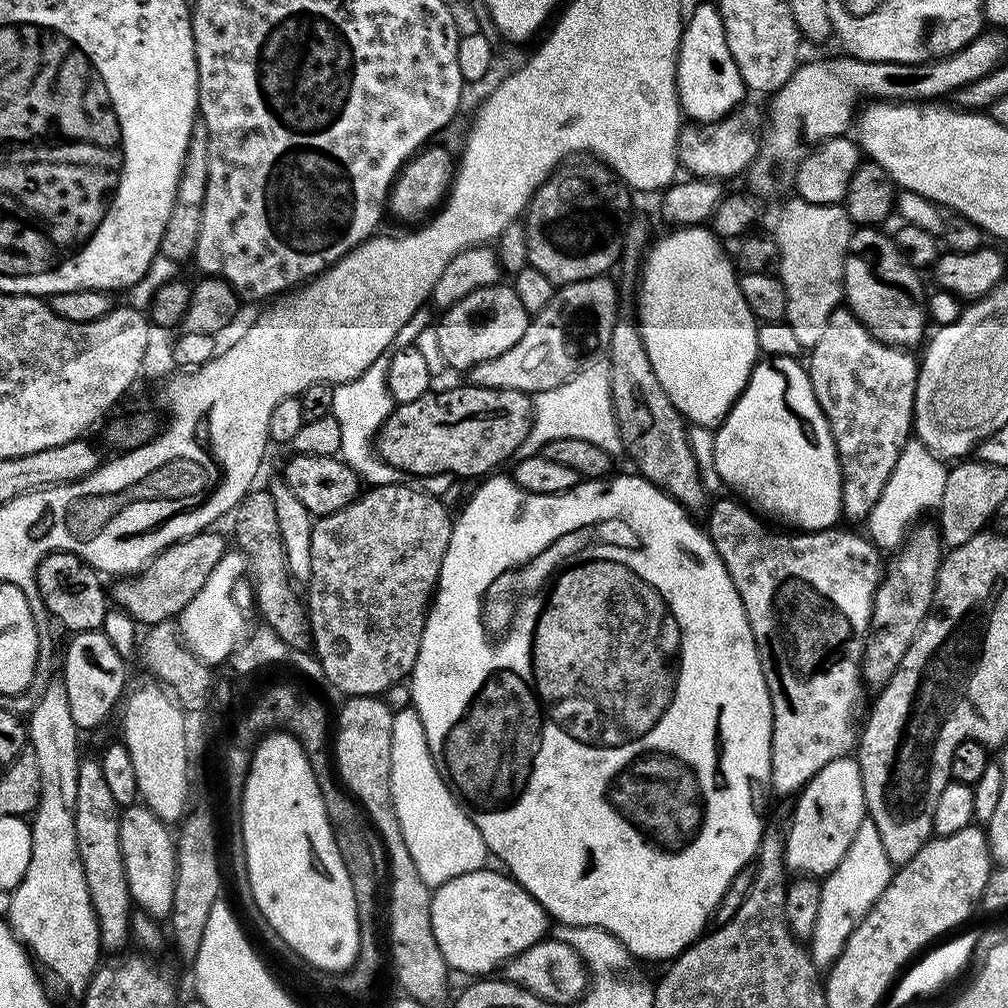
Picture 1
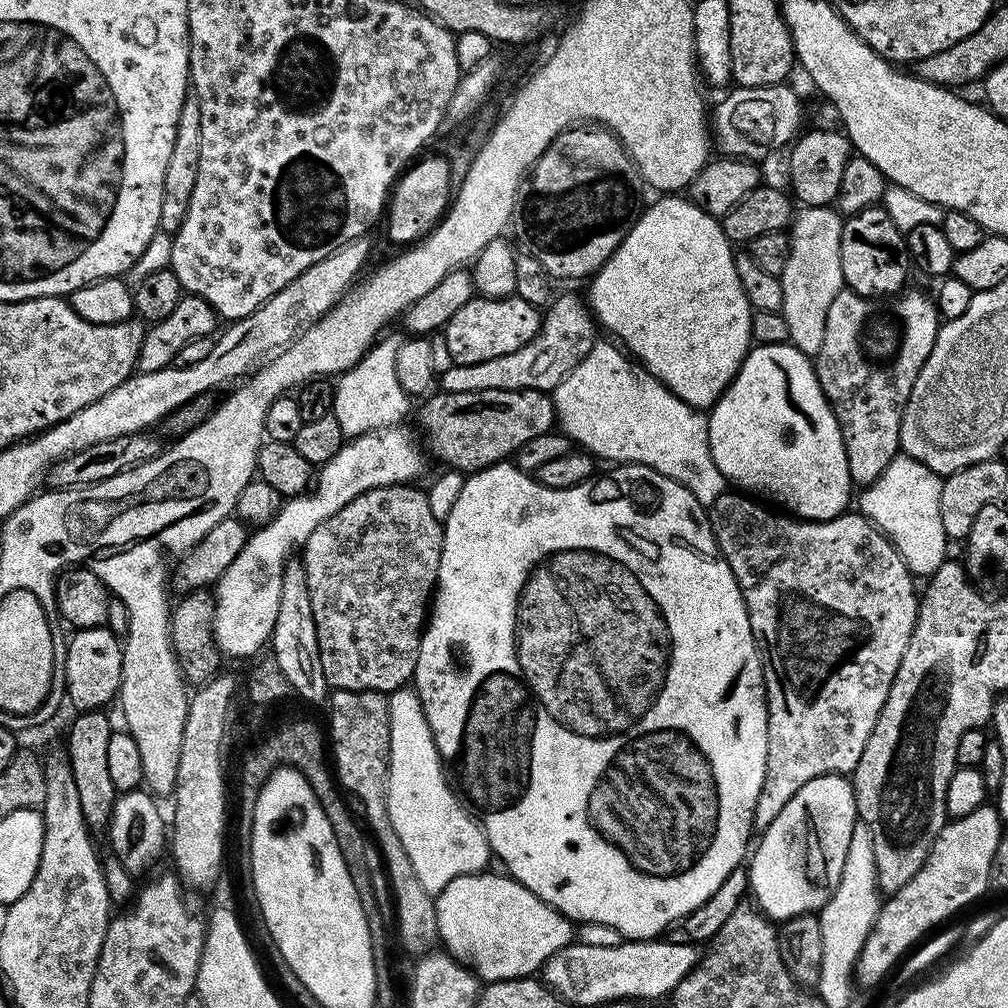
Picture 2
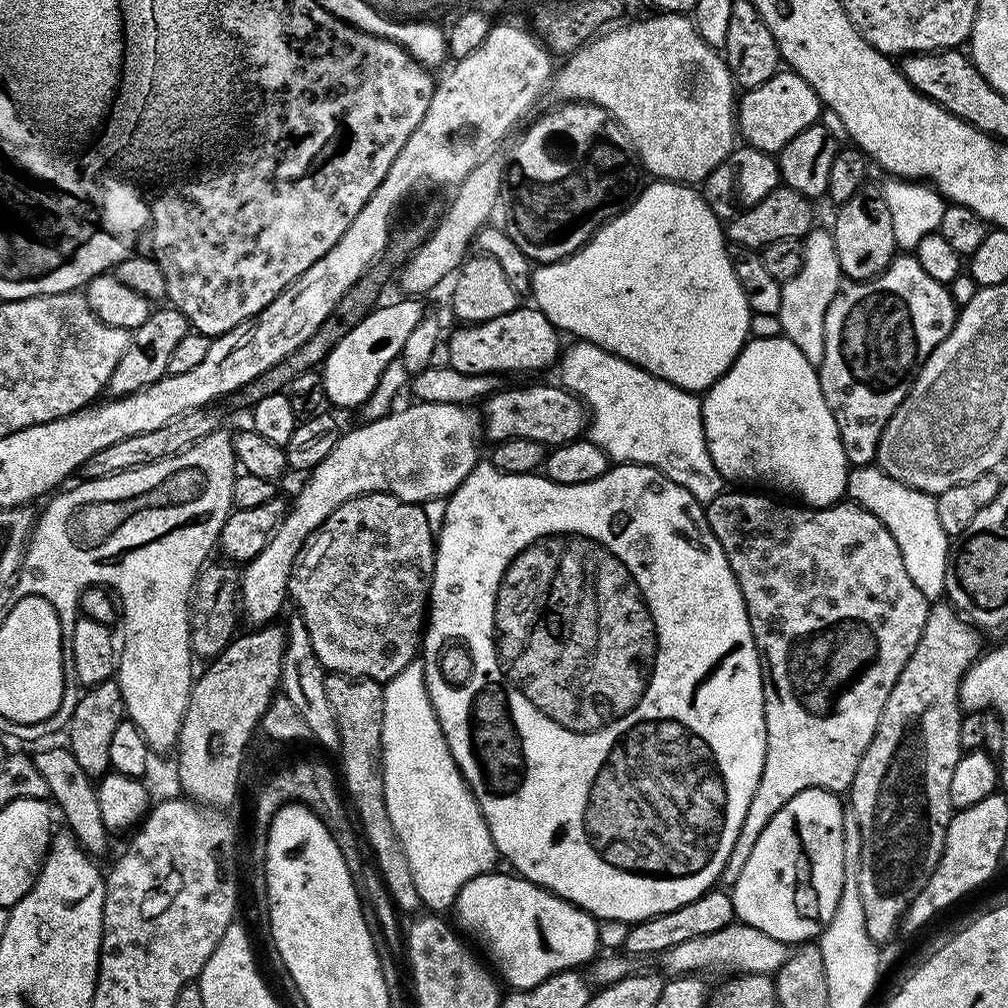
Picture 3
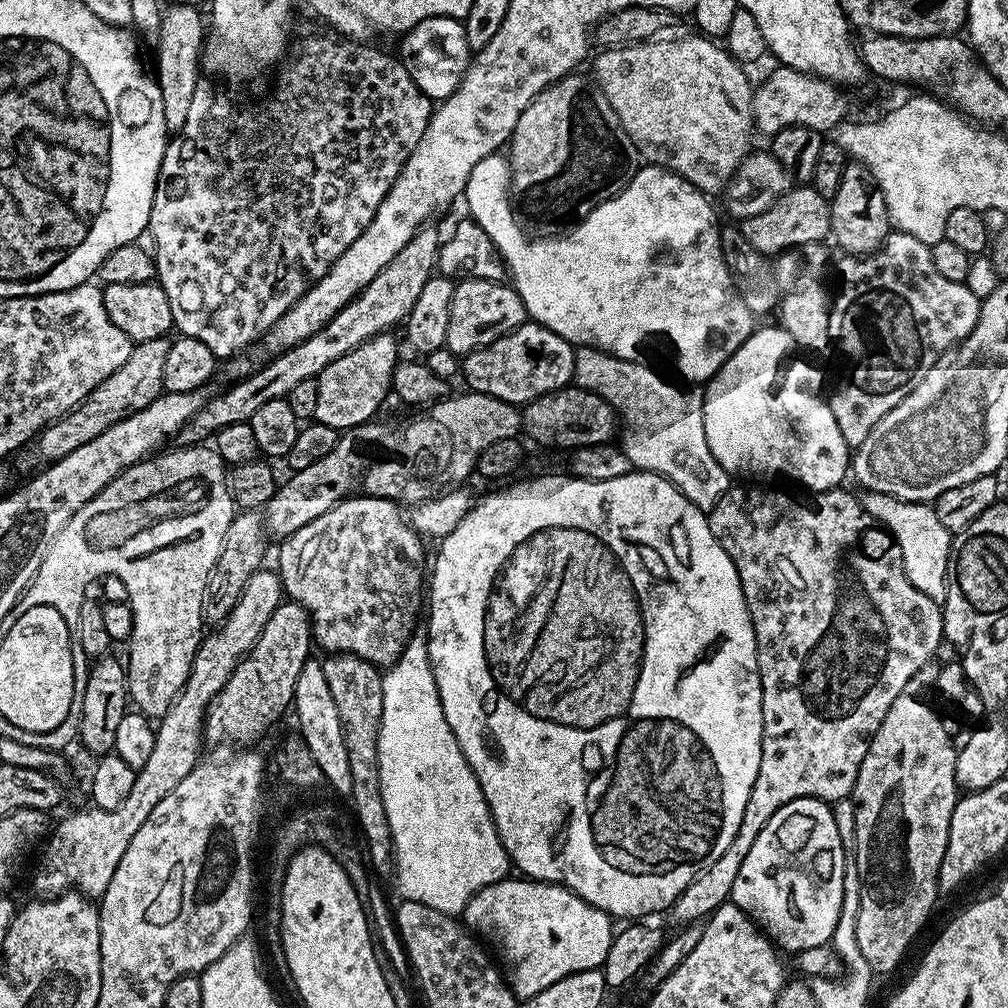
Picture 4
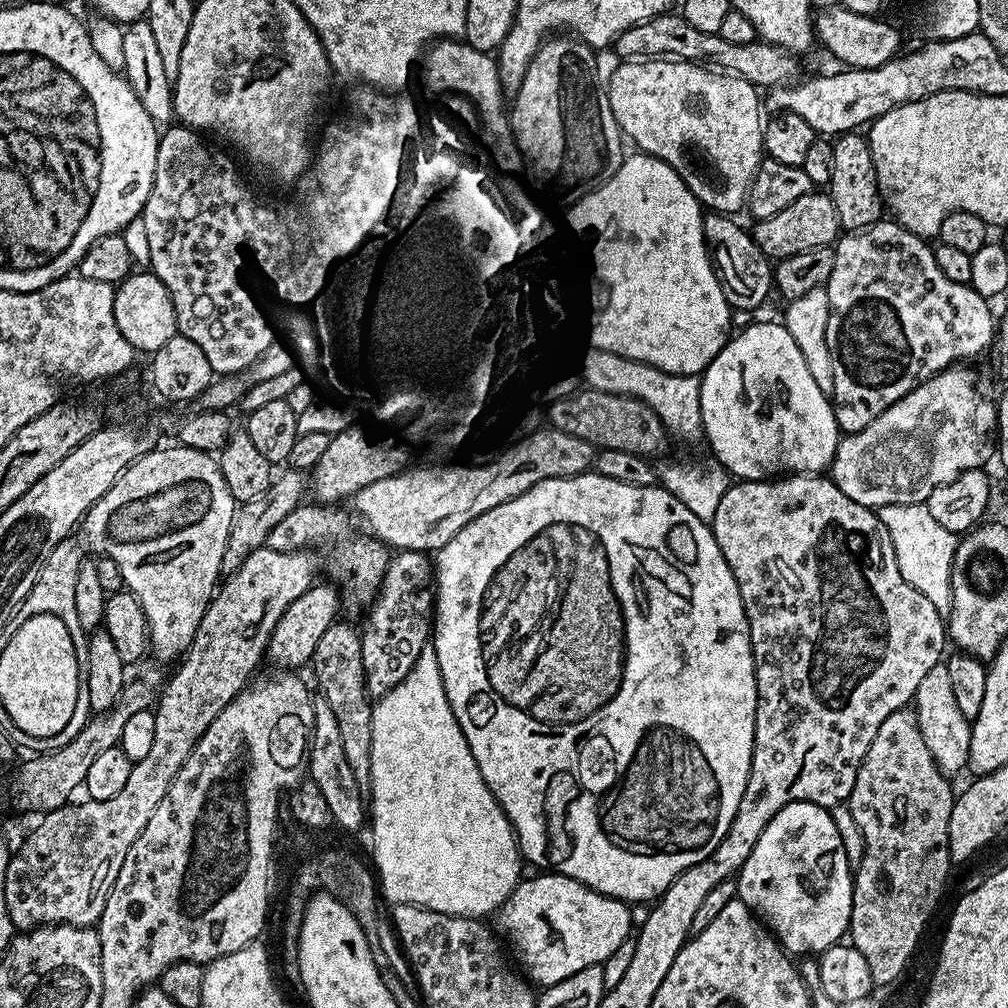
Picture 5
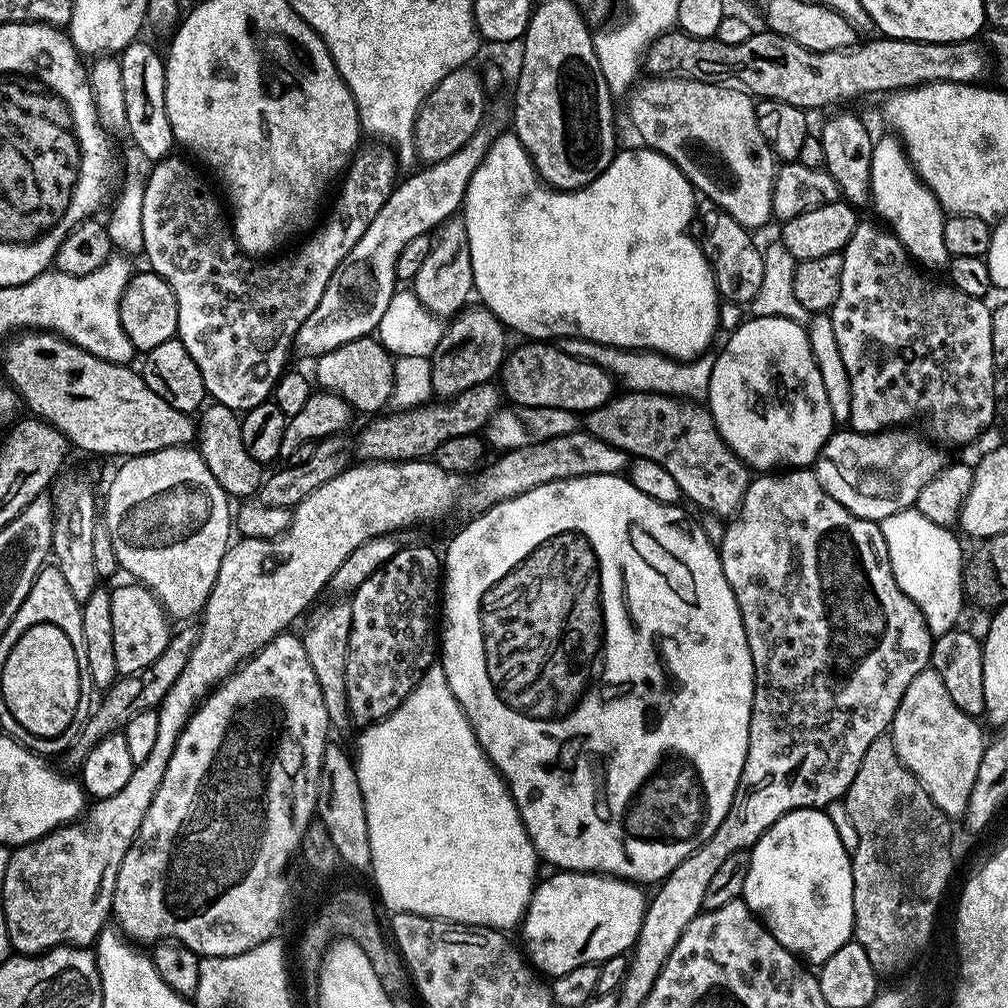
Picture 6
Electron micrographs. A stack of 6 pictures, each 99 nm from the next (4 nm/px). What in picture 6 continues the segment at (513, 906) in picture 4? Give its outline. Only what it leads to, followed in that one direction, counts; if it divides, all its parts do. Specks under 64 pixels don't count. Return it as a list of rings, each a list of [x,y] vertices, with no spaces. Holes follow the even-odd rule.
[[[598,872],[553,873],[549,880],[541,879],[533,888],[522,921],[523,947],[537,973],[555,978],[583,964],[622,956],[640,939],[644,913],[649,906],[641,885]]]

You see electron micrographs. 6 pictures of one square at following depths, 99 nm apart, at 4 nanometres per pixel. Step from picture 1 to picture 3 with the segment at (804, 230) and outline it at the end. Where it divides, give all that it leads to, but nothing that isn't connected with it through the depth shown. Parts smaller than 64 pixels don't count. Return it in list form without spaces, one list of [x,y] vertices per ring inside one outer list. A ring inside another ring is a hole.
[[[813,227],[812,231],[803,237],[802,243],[802,270],[798,270],[793,280],[783,281],[782,306],[778,315],[784,339],[794,342],[794,346],[802,350],[802,354],[813,366],[819,366],[822,354],[826,350],[826,310],[830,310],[830,302],[834,302],[834,294],[841,286],[842,273],[838,262],[838,250],[827,227]]]

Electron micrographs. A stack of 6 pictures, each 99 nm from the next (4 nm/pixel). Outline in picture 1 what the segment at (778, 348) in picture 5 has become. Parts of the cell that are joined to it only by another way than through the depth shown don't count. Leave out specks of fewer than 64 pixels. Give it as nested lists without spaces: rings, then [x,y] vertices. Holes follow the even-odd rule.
[[[769,356],[761,359],[752,367],[752,373],[742,390],[742,394],[734,402],[732,409],[728,411],[728,417],[715,429],[714,466],[718,470],[721,481],[725,485],[729,484],[737,492],[733,493],[747,507],[759,513],[761,517],[769,518],[768,516],[773,516],[774,519],[781,520],[784,523],[781,525],[791,526],[793,529],[806,532],[820,532],[823,528],[834,528],[841,523],[844,511],[844,507],[842,506],[842,474],[840,473],[840,463],[838,462],[836,447],[834,446],[834,438],[830,434],[830,426],[818,406],[818,398],[814,398],[814,390],[808,377],[807,367],[795,356]]]

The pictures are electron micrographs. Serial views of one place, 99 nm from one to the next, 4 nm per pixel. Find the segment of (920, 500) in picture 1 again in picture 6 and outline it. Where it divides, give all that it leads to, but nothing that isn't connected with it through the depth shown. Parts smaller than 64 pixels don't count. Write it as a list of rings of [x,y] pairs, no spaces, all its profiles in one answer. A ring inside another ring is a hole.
[[[915,506],[890,514],[879,521],[879,525],[886,538],[886,550],[894,578],[901,590],[912,597],[912,604],[918,606],[933,637],[953,631],[959,625],[956,623],[960,620],[960,611],[966,605],[962,583],[966,552],[960,549],[953,529],[930,522],[930,518],[926,518],[926,514],[919,512]]]

